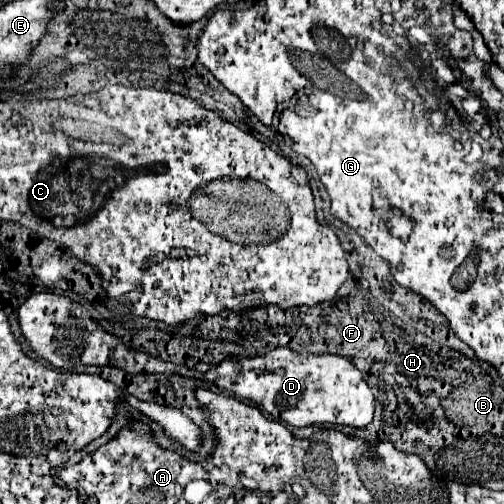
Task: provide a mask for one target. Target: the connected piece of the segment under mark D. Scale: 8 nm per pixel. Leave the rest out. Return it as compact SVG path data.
M277 347L277 349L273 349L273 353L267 353L267 355L263 355L263 357L251 357L249 361L245 361L245 359L233 359L233 357L229 357L229 359L225 359L219 367L217 367L217 377L209 377L217 387L221 387L221 389L225 389L225 391L229 391L229 393L233 393L233 395L239 395L239 397L245 397L245 399L249 399L249 401L253 401L253 403L257 403L261 409L265 409L273 419L277 419L277 421L281 421L281 423L287 423L287 425L293 425L293 427L307 427L307 425L349 425L349 427L365 427L365 425L369 425L371 423L371 419L373 419L373 411L375 411L375 401L373 401L373 393L371 393L371 389L369 389L369 385L365 383L365 379L363 379L363 375L351 365L351 361L347 361L347 359L343 359L343 357L339 357L339 355L297 355L297 353L293 353L291 349L285 349L285 347Z

